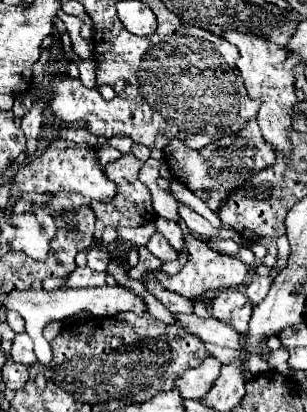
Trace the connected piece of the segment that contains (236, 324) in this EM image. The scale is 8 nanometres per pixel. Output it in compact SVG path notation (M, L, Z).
M245 304L245 306L243 306L243 308L239 308L239 310L233 310L231 326L233 326L239 334L247 334L251 312L253 312L253 306L251 306L251 304Z

